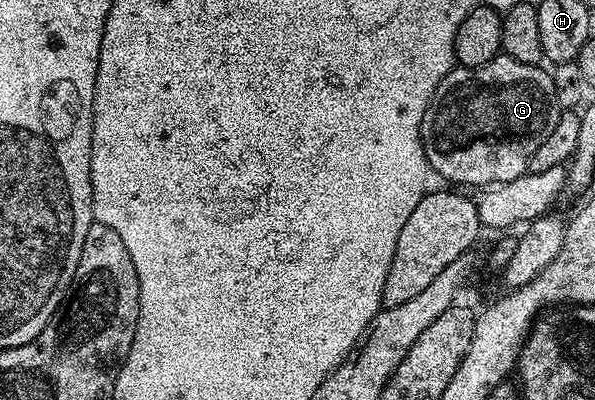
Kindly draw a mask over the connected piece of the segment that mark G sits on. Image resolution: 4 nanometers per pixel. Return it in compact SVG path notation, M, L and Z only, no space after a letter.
M503 52L478 68L461 65L453 68L442 84L438 84L434 96L428 101L426 116L422 116L420 135L429 171L433 175L441 174L448 181L445 183L460 188L488 188L527 174L530 156L534 156L542 140L554 132L554 124L558 124L562 113L554 96L552 75L544 69L543 65L522 64L522 60L514 60Z

